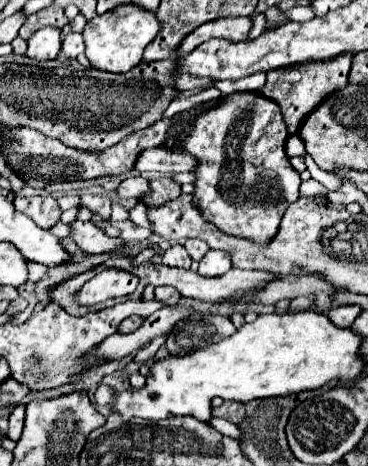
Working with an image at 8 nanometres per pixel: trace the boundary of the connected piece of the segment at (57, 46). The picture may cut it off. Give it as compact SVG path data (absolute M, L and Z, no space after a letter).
M53 27L39 29L29 41L27 41L27 57L37 61L55 59L61 51L61 31Z

